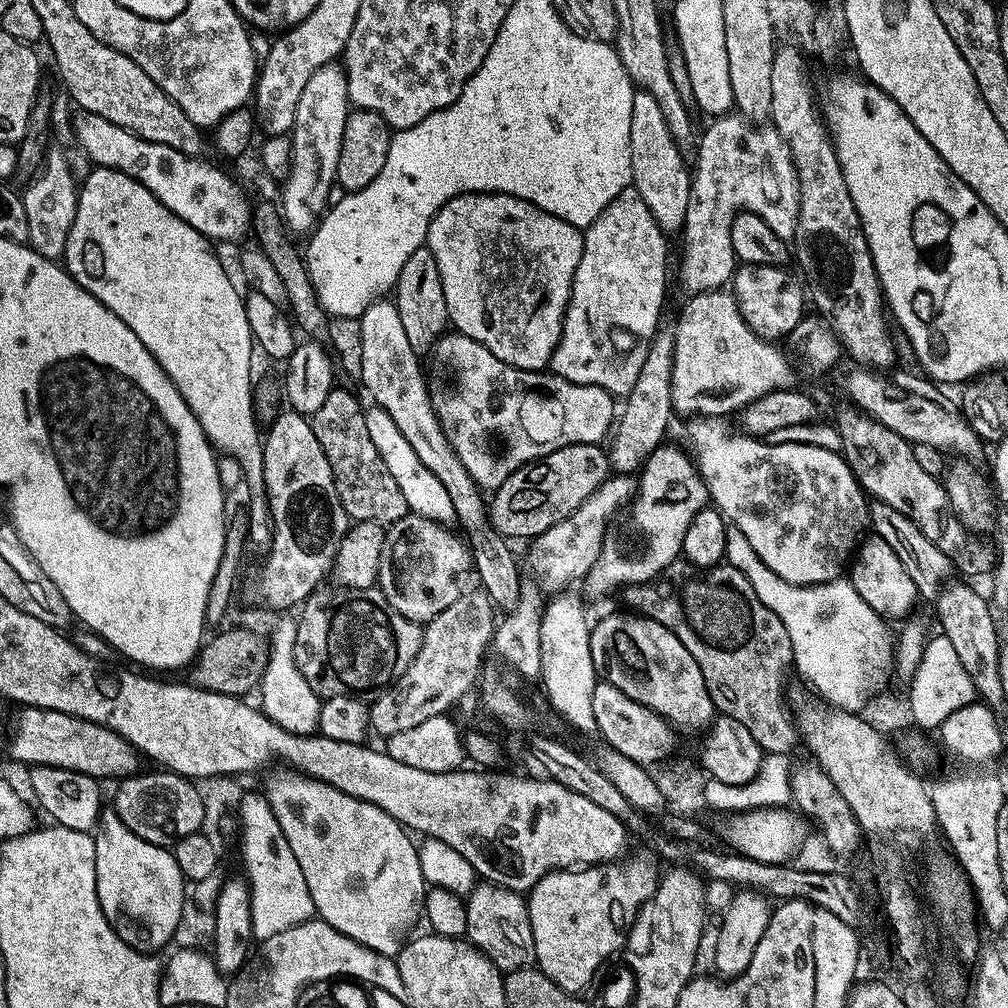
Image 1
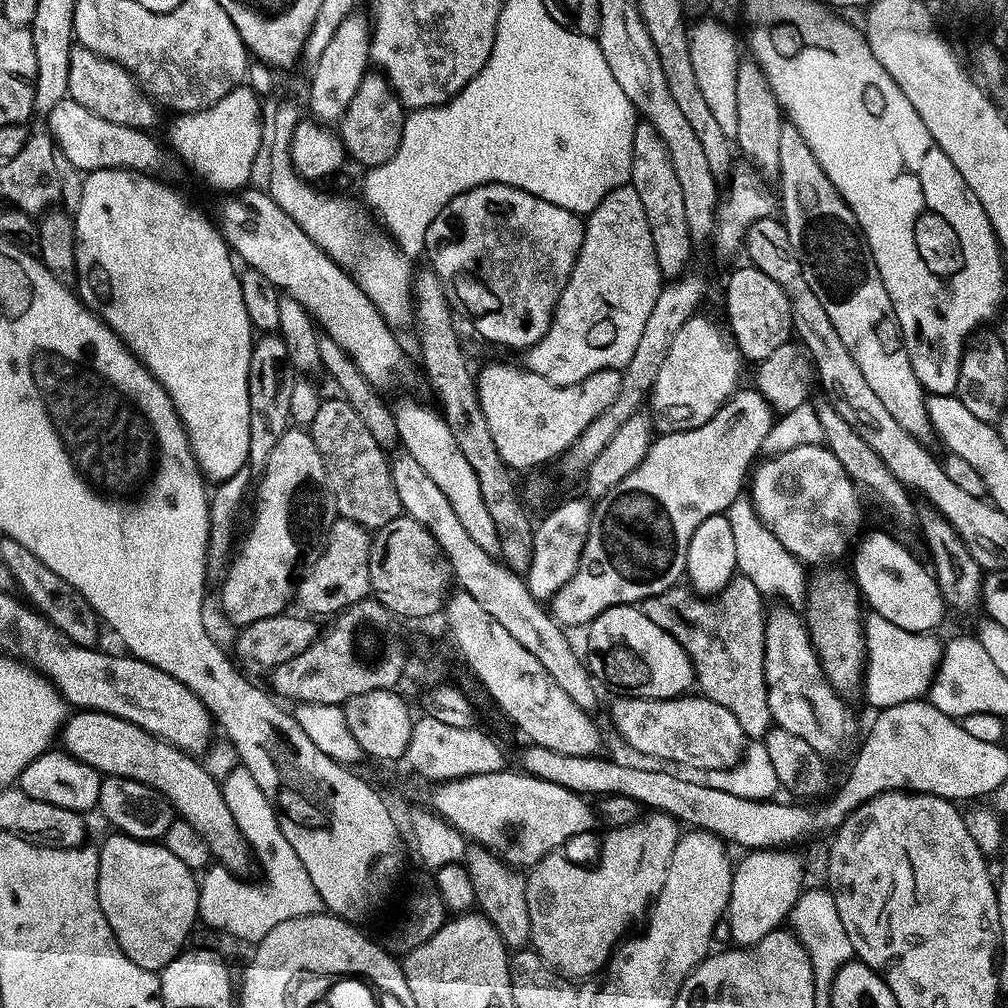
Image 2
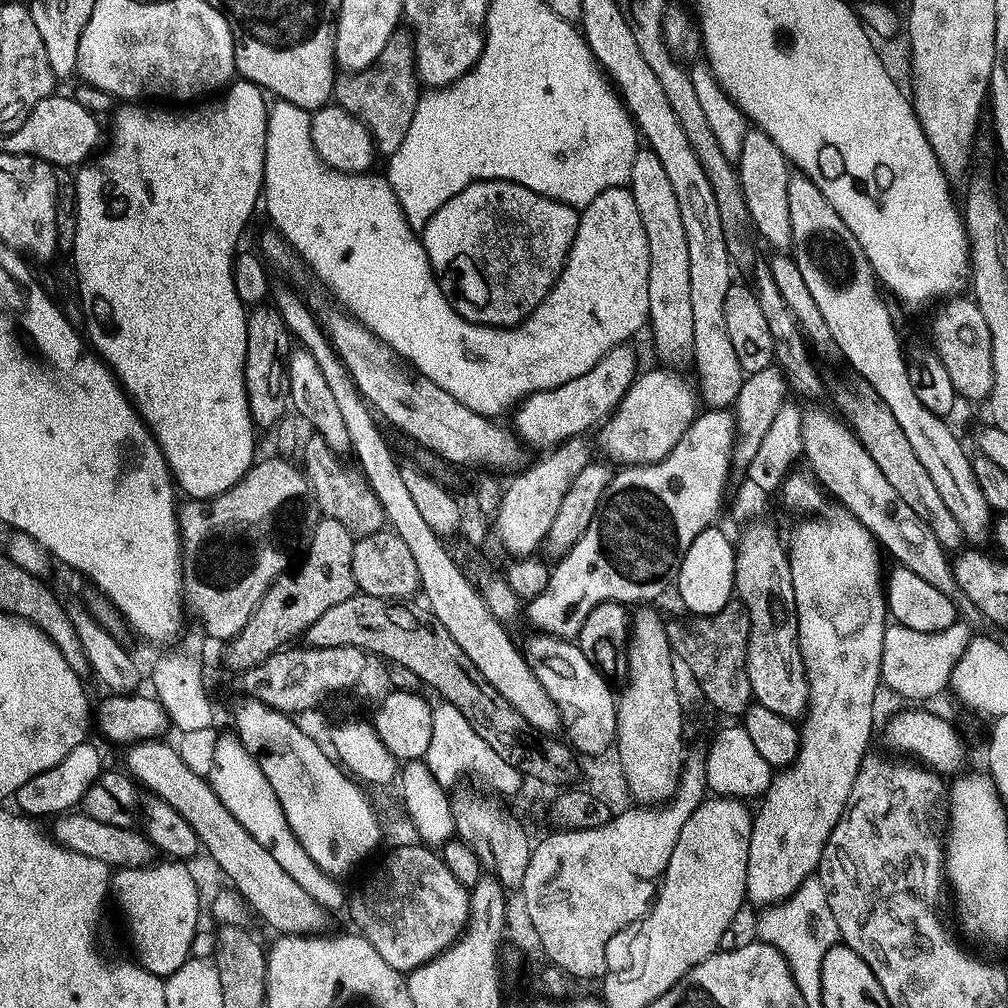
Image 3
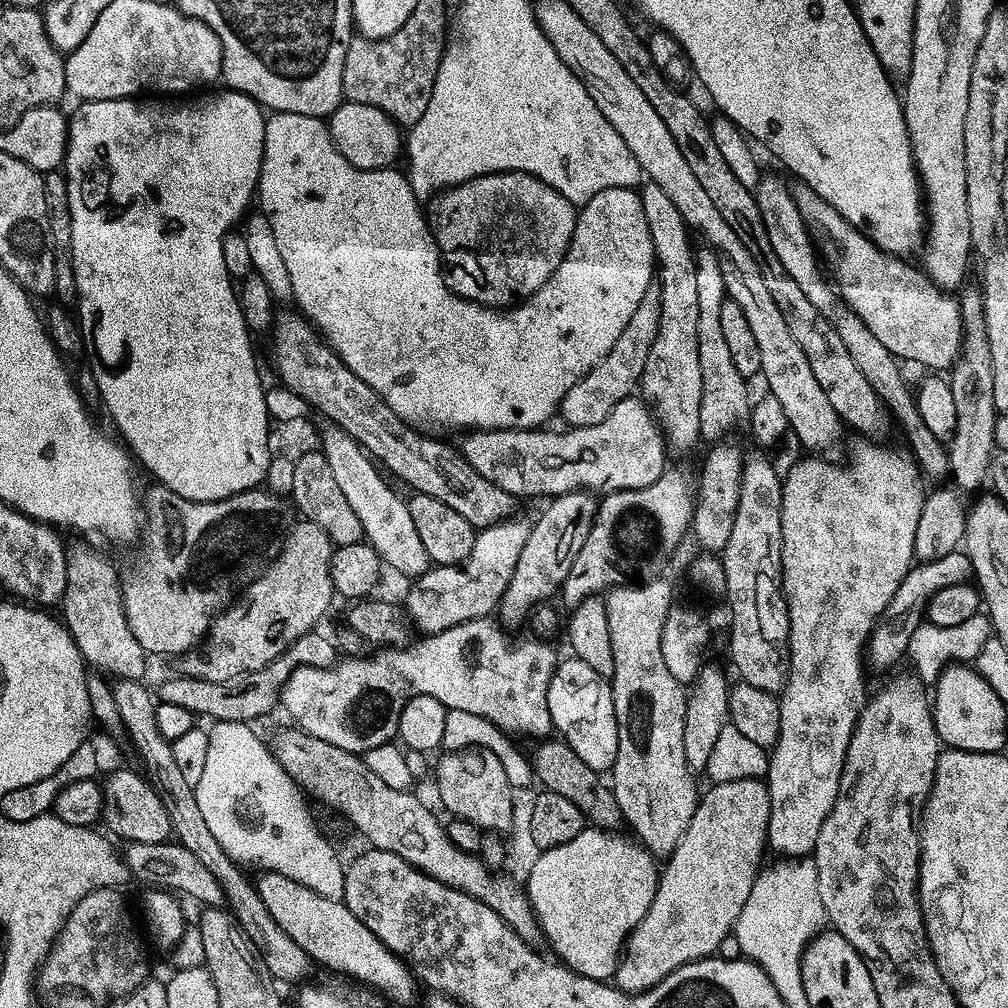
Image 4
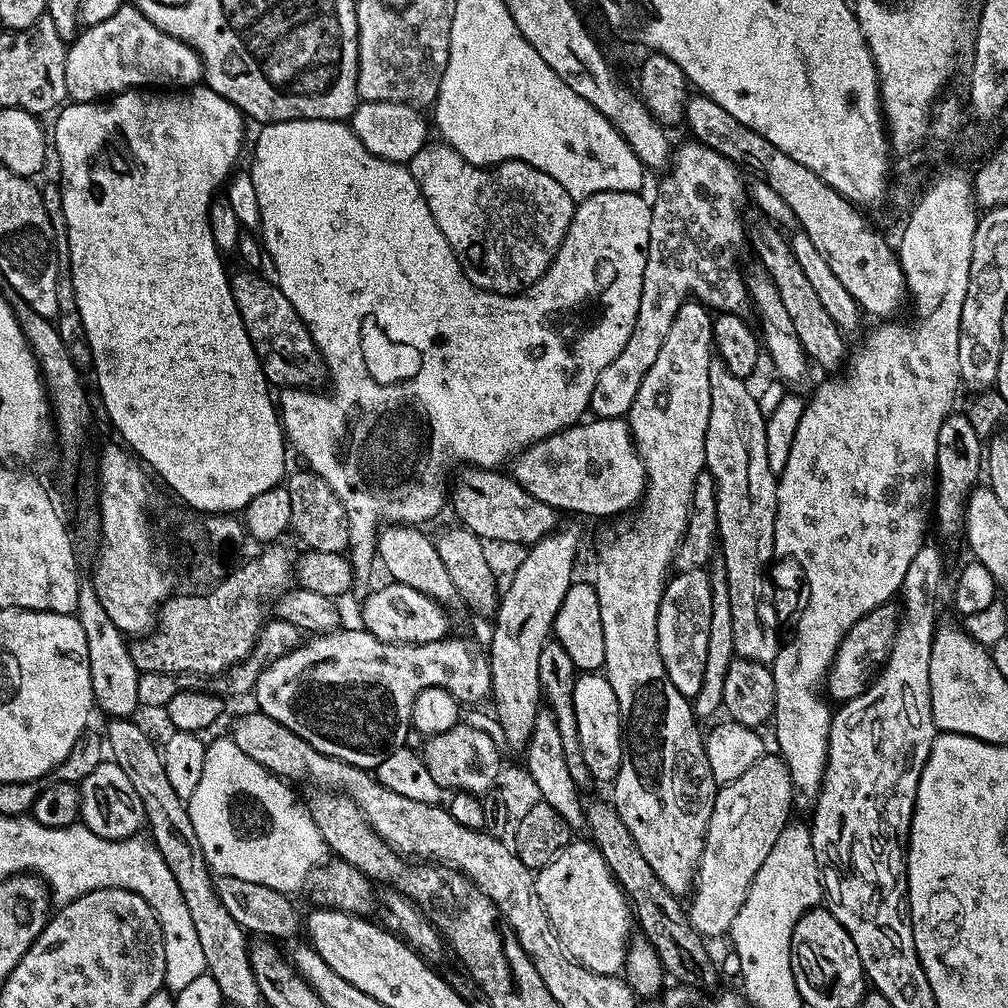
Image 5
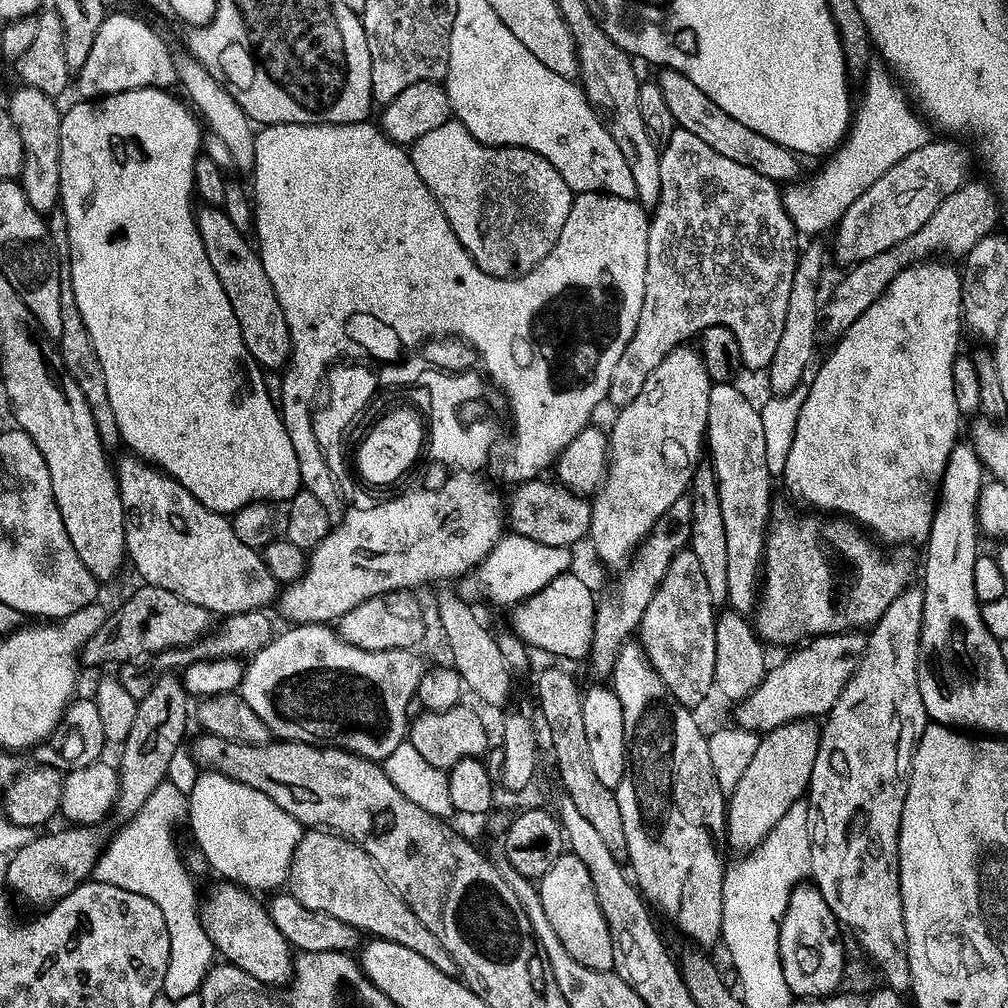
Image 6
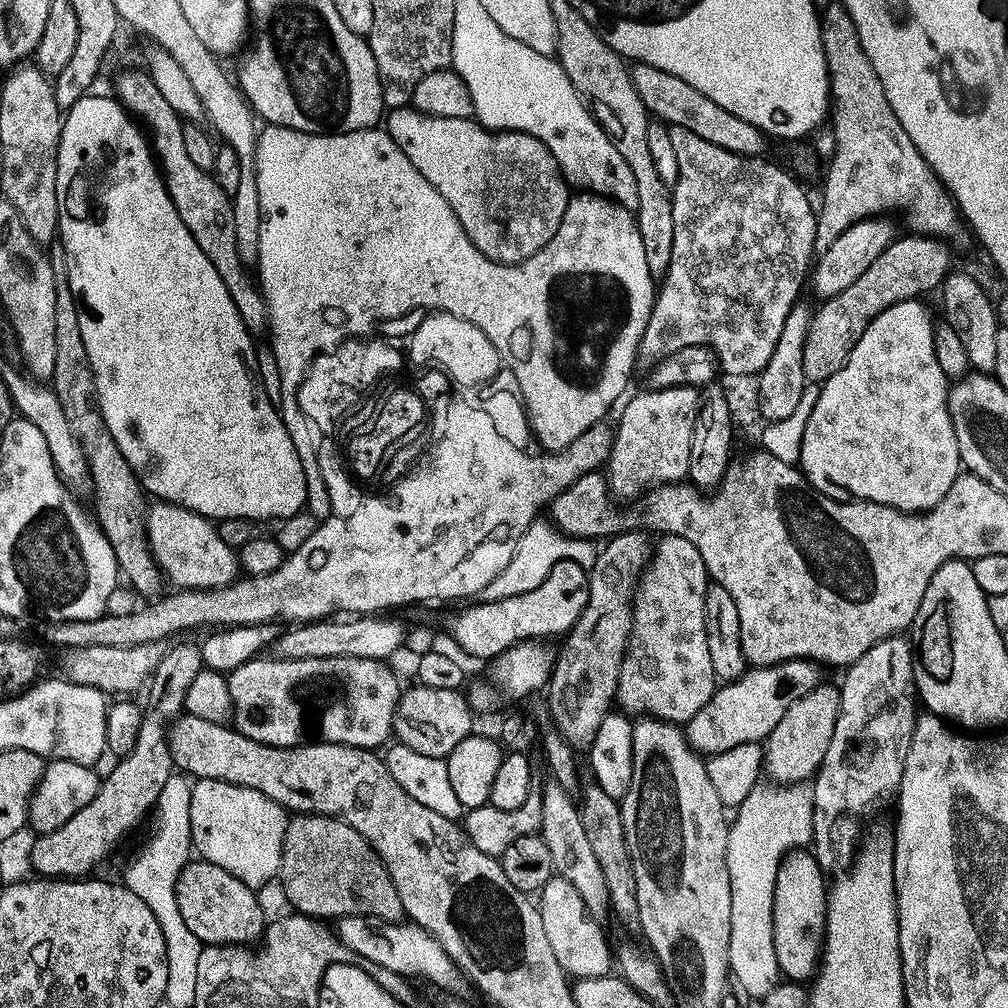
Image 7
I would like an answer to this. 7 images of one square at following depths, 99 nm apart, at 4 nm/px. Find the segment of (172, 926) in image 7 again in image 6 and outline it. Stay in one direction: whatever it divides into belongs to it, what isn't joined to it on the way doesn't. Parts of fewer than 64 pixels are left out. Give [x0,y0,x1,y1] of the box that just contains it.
[94,779,200,920]

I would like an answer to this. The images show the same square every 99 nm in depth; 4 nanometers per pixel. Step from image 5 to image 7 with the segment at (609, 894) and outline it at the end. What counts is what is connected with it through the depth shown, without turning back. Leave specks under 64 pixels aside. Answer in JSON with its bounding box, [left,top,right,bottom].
[538,875,613,980]

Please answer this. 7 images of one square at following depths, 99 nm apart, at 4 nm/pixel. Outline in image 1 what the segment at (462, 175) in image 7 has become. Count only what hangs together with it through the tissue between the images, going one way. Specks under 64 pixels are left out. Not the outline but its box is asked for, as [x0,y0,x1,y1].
[426,192,582,372]

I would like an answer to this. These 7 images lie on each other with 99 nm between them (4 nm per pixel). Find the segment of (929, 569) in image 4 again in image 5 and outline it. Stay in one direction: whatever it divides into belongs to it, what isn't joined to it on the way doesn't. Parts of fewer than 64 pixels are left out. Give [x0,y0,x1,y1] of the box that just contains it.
[826,602,898,701]

